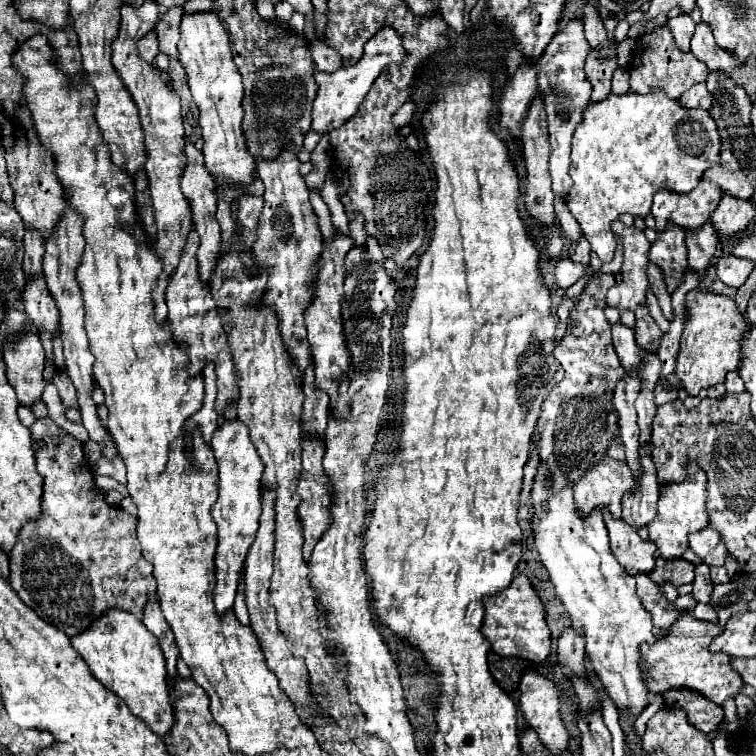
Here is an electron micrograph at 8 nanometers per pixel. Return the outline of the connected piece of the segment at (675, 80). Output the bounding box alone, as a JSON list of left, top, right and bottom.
[629,26,709,100]

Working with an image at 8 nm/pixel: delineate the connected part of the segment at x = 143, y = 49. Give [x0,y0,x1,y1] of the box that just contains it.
[137,32,159,62]

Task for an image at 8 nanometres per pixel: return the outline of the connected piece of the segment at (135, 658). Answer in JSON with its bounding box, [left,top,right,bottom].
[71,608,175,738]

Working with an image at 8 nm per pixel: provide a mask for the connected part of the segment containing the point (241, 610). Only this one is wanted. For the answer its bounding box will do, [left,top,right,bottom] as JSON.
[233,574,249,624]

